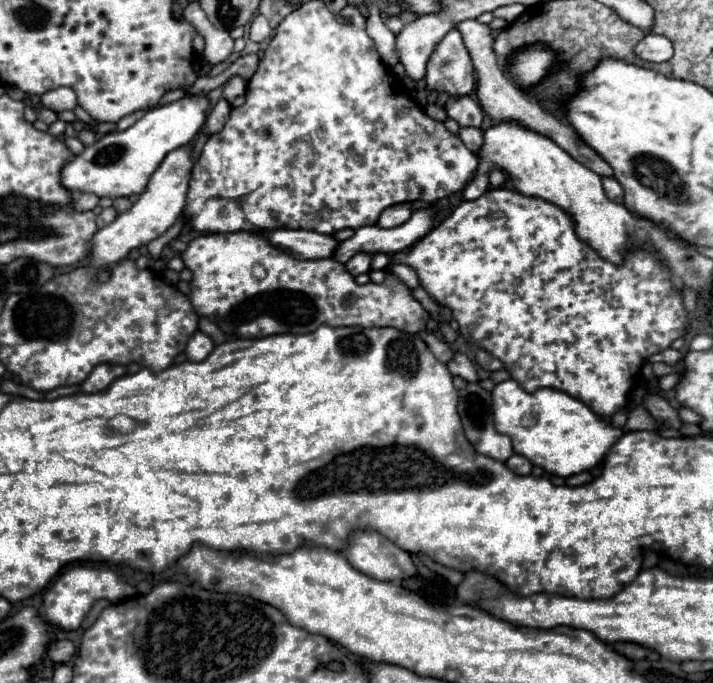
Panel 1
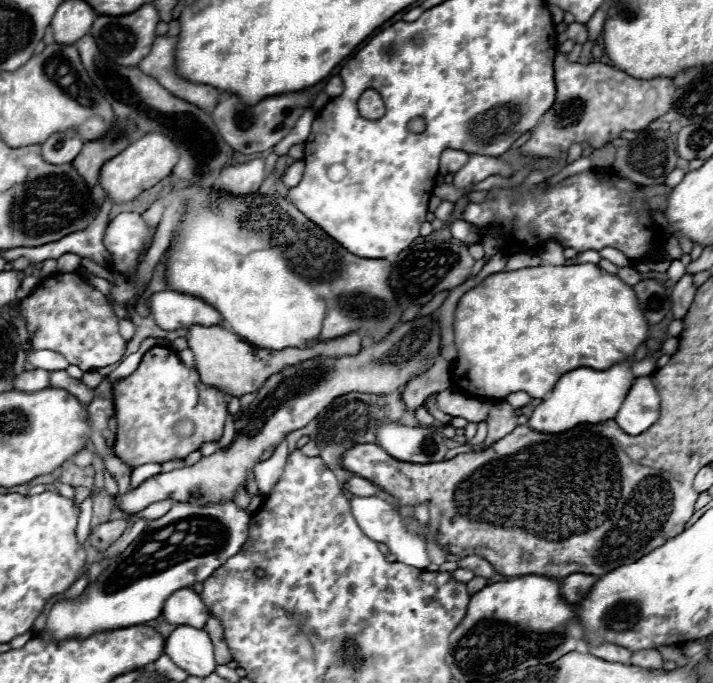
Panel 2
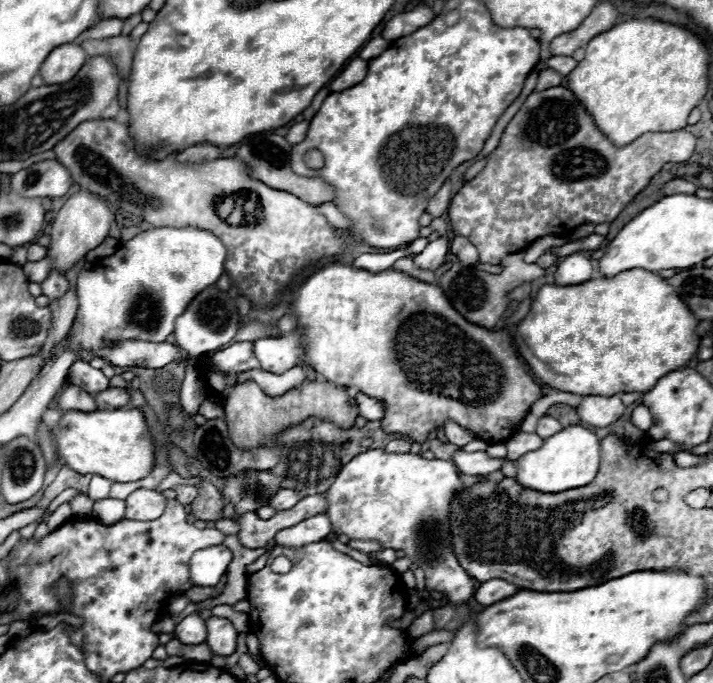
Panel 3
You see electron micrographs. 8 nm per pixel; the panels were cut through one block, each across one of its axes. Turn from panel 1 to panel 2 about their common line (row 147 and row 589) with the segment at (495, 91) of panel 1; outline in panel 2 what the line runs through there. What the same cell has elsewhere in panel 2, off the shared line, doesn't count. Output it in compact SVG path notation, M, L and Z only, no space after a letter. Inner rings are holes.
M570 574L566 578L560 580L560 594L568 604L576 604L580 602L588 590L592 588L592 584L596 582L596 576L590 574Z

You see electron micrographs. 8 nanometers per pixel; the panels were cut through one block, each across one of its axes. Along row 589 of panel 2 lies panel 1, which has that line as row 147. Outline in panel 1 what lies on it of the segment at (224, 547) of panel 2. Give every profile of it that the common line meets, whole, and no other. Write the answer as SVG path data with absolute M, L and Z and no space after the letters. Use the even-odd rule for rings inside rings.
M206 92L202 94L186 94L184 98L148 110L136 124L132 124L124 132L110 132L96 140L92 146L76 156L62 168L62 184L68 190L94 192L96 196L120 198L144 194L152 174L162 164L170 150L178 150L182 146L192 144L196 134L206 124L206 112L210 108L210 98Z

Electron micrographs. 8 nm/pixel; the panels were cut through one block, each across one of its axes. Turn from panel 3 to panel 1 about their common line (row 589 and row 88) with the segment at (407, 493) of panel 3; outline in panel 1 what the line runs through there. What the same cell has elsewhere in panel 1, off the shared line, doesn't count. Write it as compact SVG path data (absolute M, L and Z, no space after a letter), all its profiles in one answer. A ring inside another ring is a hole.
M450 30L436 46L426 66L428 92L446 92L452 98L468 96L474 90L474 66L462 34Z

